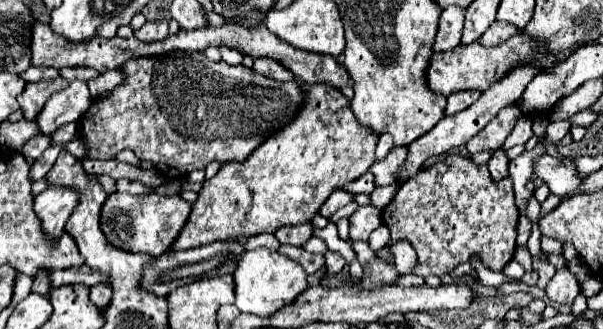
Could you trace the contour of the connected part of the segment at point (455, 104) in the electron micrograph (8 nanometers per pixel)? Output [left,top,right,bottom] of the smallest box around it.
[446,90,480,116]

